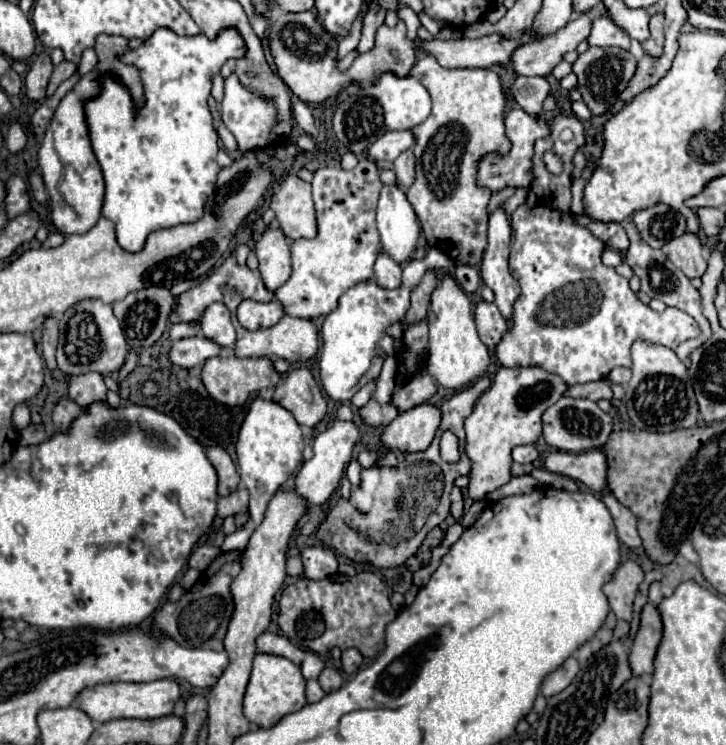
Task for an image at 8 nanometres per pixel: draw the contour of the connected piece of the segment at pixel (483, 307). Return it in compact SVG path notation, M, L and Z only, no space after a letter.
M480 301L476 305L474 315L476 315L476 327L482 343L492 349L502 339L504 331L508 329L506 319L500 315L494 303L486 303L486 301Z

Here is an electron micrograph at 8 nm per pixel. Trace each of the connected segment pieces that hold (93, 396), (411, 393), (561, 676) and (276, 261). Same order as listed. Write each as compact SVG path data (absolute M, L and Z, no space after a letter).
M90 371L88 375L70 375L70 389L68 395L74 399L82 409L86 409L92 401L104 401L106 399L106 385L104 377Z
M430 375L424 377L412 377L408 383L398 387L392 395L394 407L402 413L408 411L420 403L426 403L436 393L436 383Z
M568 657L556 671L552 671L552 673L544 679L540 693L542 693L544 697L552 697L552 695L560 693L560 691L562 691L564 687L568 687L568 683L576 677L578 669L580 669L580 667L578 667L578 661L576 661L574 657Z
M266 229L254 245L264 285L276 291L290 277L290 247L282 229Z

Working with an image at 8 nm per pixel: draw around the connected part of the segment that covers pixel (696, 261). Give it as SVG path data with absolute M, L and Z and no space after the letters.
M686 231L684 235L668 241L662 247L662 251L690 279L704 275L704 271L706 271L706 257L704 257L702 243L700 243L698 235Z

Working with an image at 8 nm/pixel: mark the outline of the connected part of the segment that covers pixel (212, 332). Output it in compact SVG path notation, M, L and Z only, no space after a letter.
M212 303L202 319L202 335L220 343L224 349L234 349L234 341L236 341L236 331L232 327L232 319L230 319L230 311L224 307L224 303Z

